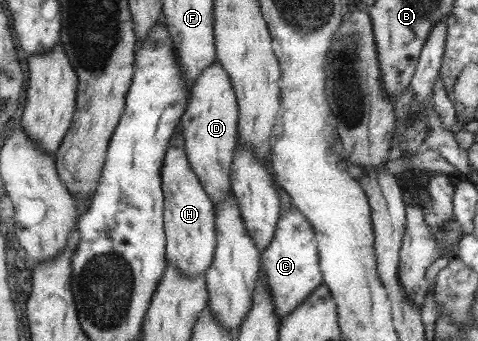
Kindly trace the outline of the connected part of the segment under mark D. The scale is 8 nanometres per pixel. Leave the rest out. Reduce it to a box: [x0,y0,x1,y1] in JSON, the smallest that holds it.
[181,61,239,205]

